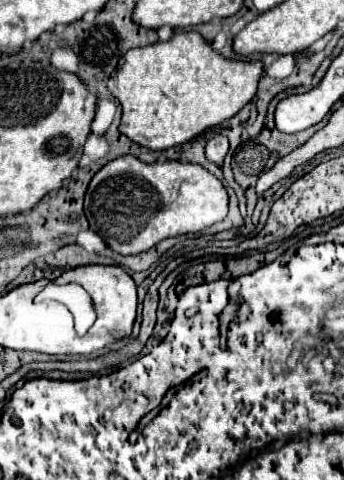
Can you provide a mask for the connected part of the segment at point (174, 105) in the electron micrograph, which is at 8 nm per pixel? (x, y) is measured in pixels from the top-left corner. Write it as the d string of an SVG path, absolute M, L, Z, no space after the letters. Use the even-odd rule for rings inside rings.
M182 32L168 42L128 50L108 88L122 104L120 132L150 150L168 150L236 116L258 92L262 76L262 60L224 58L200 32Z

